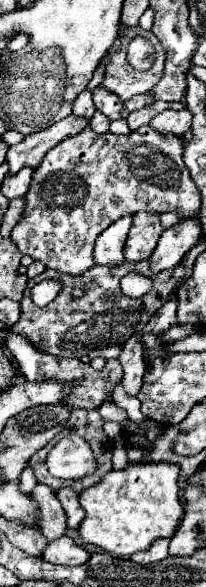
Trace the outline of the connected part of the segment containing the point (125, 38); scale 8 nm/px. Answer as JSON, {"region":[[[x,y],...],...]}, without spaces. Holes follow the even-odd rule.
{"region":[[[119,27],[119,37],[121,37],[121,47],[115,53],[109,55],[107,65],[105,65],[105,77],[101,81],[101,87],[105,87],[107,91],[115,93],[121,101],[127,101],[133,95],[147,93],[153,85],[159,83],[161,73],[163,73],[163,63],[165,63],[165,49],[159,45],[157,37],[151,31],[143,31],[141,27],[131,27],[131,29]],[[137,35],[147,37],[155,45],[155,49],[157,49],[155,65],[149,71],[145,71],[145,73],[131,71],[131,65],[125,59],[127,45]]]}

